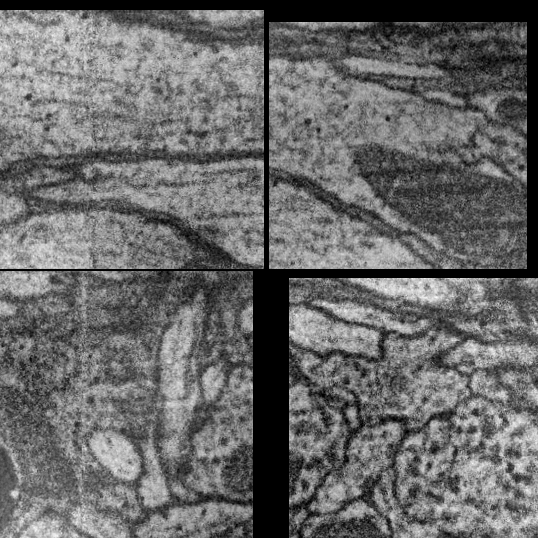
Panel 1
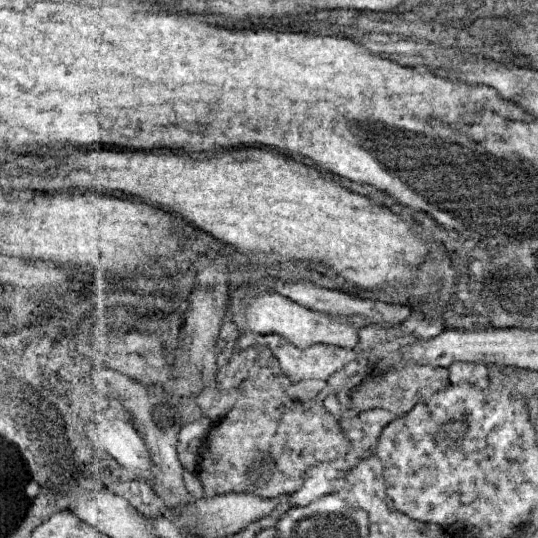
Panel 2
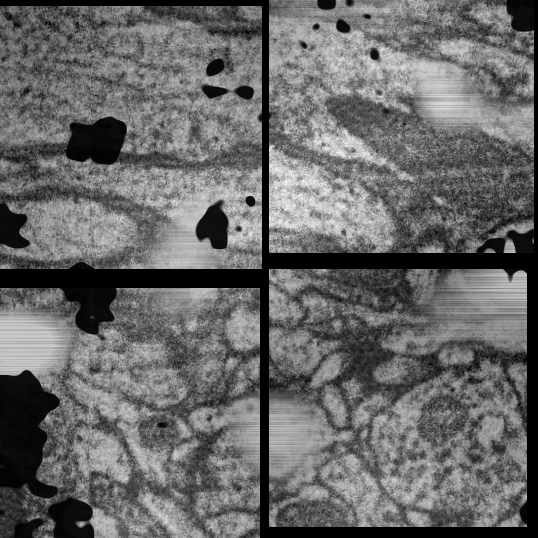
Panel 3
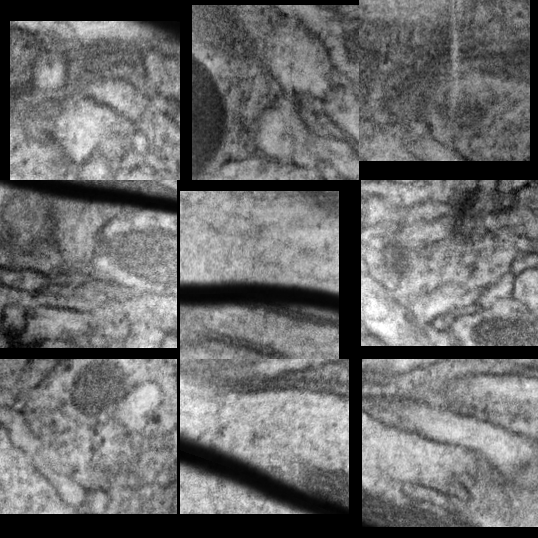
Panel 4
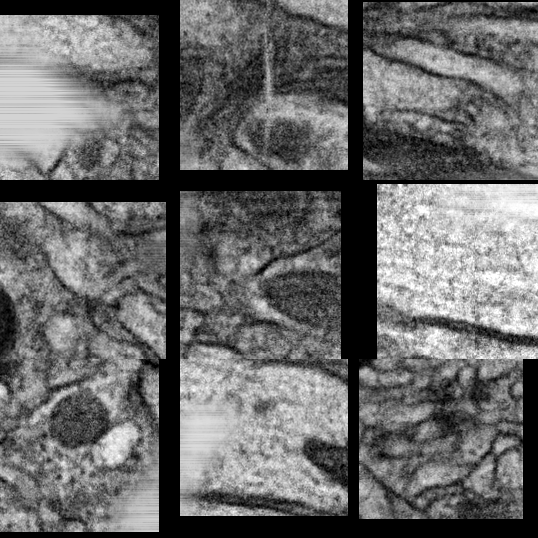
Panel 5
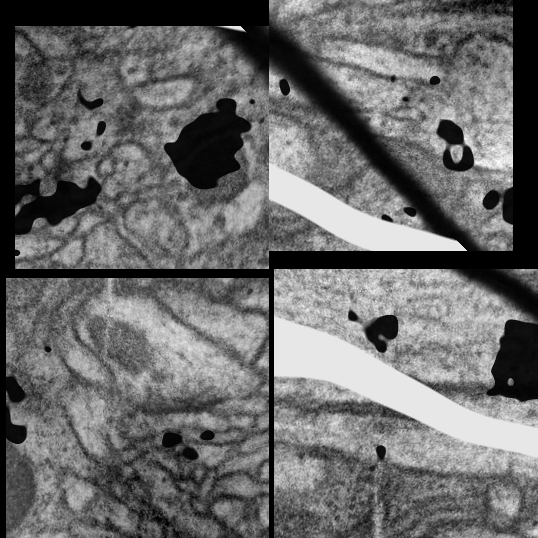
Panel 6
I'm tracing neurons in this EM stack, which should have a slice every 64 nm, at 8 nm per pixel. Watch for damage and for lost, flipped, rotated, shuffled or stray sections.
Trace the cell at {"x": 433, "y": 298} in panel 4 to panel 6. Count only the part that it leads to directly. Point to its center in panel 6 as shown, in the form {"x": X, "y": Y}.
{"x": 28, "y": 245}

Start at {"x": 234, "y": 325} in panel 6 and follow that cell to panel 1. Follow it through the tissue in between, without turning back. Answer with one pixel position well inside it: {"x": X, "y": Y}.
{"x": 311, "y": 329}

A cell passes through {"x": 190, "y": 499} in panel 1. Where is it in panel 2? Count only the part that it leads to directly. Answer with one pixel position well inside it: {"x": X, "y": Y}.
{"x": 191, "y": 482}

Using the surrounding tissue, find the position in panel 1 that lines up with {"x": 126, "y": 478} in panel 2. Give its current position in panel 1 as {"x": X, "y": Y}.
{"x": 110, "y": 480}

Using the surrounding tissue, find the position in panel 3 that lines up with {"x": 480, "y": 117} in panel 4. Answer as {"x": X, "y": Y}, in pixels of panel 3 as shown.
{"x": 117, "y": 352}

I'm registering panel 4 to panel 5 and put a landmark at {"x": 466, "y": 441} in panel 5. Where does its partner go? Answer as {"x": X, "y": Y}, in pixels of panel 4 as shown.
{"x": 486, "y": 259}

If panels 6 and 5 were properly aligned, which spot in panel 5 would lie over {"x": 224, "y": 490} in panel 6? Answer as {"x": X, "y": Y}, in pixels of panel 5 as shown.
{"x": 381, "y": 450}

